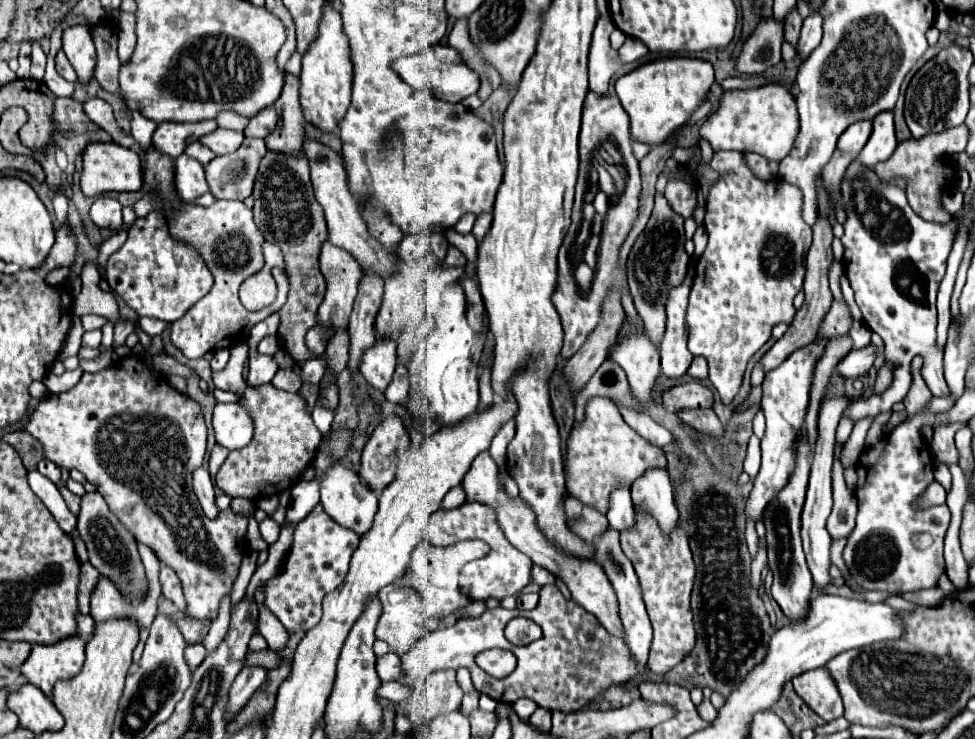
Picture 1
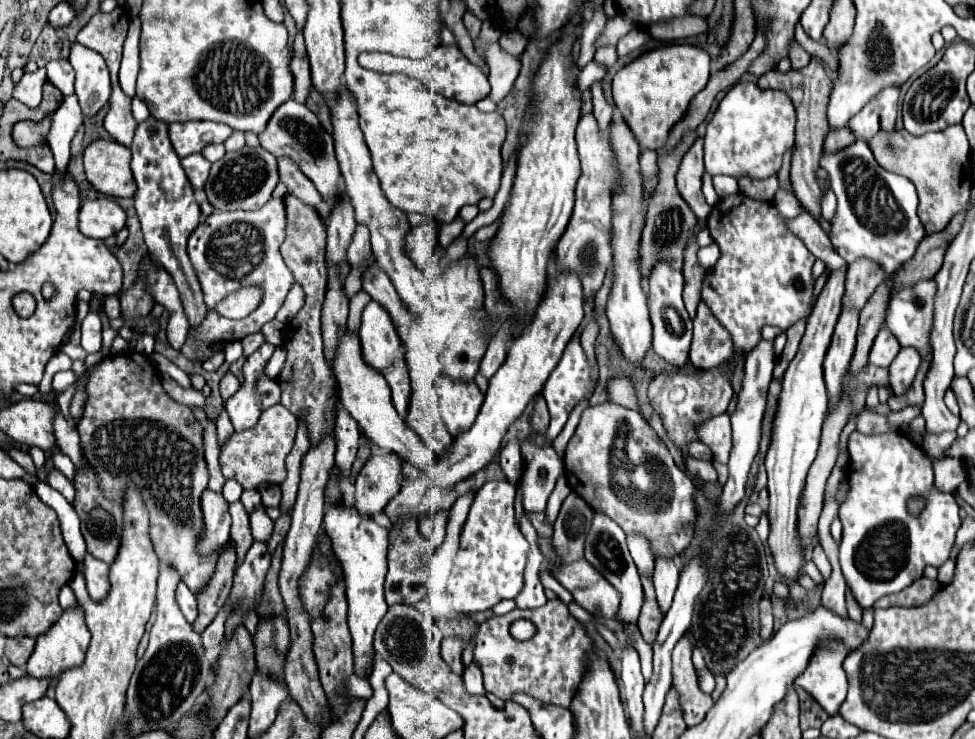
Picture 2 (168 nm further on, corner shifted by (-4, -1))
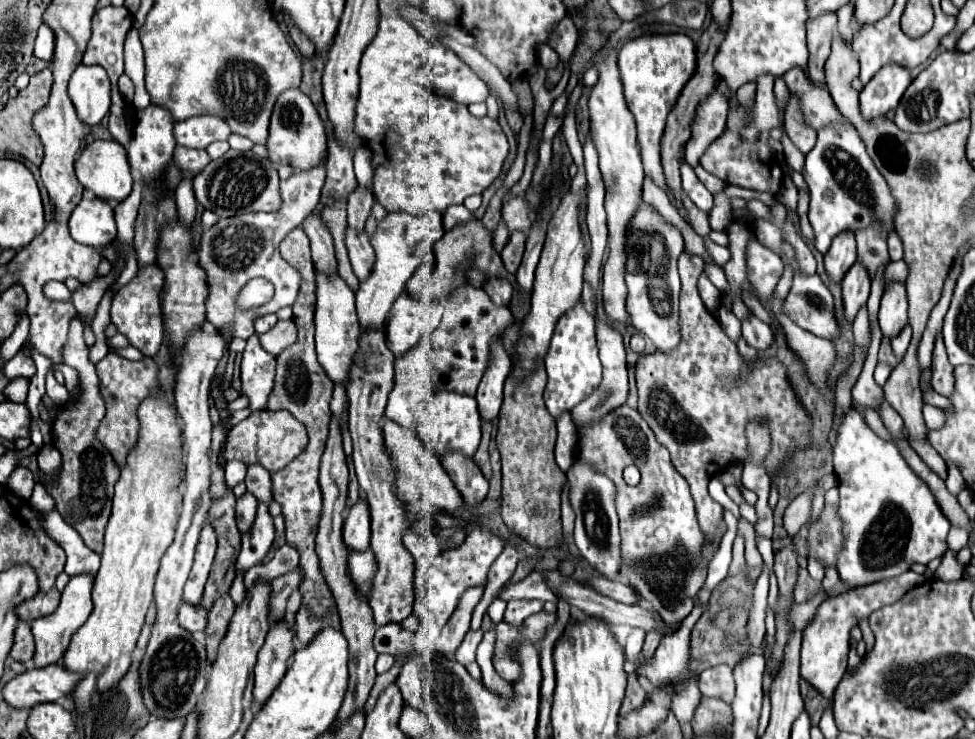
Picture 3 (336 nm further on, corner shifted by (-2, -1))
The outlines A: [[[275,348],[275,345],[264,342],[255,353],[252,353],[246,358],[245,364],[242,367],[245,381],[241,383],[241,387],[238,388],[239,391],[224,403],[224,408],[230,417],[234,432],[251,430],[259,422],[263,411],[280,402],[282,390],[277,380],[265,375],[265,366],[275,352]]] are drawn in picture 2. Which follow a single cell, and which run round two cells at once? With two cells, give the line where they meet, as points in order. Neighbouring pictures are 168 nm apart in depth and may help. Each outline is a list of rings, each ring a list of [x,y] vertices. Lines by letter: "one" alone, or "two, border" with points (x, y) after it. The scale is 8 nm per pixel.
A: one

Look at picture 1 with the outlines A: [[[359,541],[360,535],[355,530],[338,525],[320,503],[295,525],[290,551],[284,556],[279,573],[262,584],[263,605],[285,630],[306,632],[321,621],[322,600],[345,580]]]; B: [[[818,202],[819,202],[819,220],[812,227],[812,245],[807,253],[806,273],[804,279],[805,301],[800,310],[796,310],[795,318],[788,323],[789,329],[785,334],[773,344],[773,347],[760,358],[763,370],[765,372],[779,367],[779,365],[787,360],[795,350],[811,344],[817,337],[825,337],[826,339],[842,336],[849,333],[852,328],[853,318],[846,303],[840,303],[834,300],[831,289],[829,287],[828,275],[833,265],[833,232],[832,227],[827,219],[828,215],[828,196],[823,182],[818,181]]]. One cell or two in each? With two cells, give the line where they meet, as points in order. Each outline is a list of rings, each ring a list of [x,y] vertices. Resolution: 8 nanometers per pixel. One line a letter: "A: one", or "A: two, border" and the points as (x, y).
A: one
B: two, border (833, 298), (829, 309), (818, 325), (818, 336)

